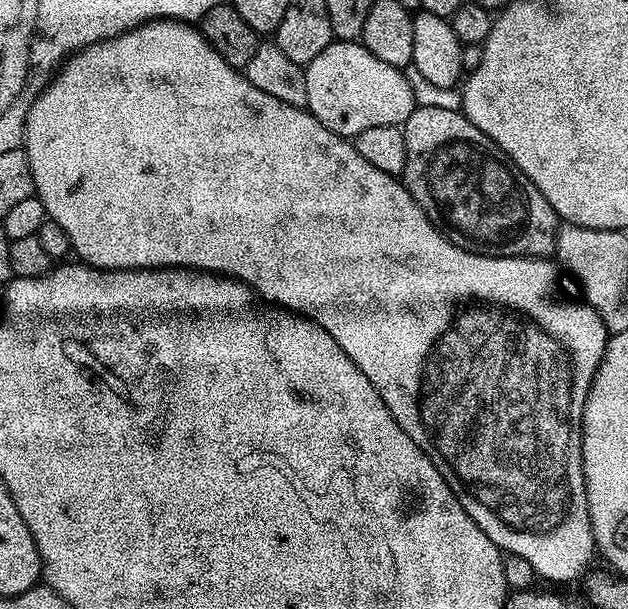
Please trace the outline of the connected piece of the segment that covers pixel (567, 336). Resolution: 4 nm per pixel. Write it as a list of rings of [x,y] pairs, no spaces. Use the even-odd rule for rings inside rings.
[[[174,19],[147,21],[133,30],[87,45],[78,53],[72,53],[62,62],[61,68],[47,82],[42,93],[29,107],[29,115],[23,128],[22,148],[27,151],[29,171],[33,175],[34,196],[38,197],[40,203],[45,207],[50,224],[55,224],[67,236],[68,243],[75,248],[75,253],[79,256],[76,258],[82,264],[92,265],[95,269],[206,269],[209,273],[221,273],[225,277],[238,277],[240,281],[251,286],[264,301],[276,307],[290,309],[292,313],[297,313],[300,317],[307,317],[310,321],[317,322],[321,328],[329,331],[329,335],[333,335],[333,339],[337,339],[341,351],[345,351],[345,355],[349,355],[349,359],[353,359],[353,363],[357,363],[357,367],[363,372],[365,379],[369,379],[369,383],[373,383],[373,387],[377,387],[377,391],[381,395],[385,407],[389,407],[393,419],[397,419],[397,423],[409,435],[409,439],[413,439],[413,443],[417,443],[417,447],[421,447],[423,453],[428,455],[463,453],[463,457],[436,456],[434,458],[435,466],[441,471],[441,475],[447,480],[451,490],[457,494],[465,511],[477,523],[477,527],[481,527],[485,531],[485,535],[489,535],[489,539],[497,548],[504,554],[513,554],[527,559],[532,564],[536,575],[542,579],[544,577],[547,581],[571,581],[578,573],[579,577],[588,570],[591,565],[589,564],[591,556],[596,556],[597,550],[593,527],[589,519],[589,503],[587,502],[585,475],[583,474],[583,412],[585,411],[585,399],[591,390],[595,373],[599,370],[599,364],[603,362],[603,352],[607,349],[609,334],[601,315],[597,315],[597,311],[593,311],[591,305],[580,303],[578,300],[576,300],[577,302],[562,301],[559,298],[560,270],[554,260],[541,257],[482,257],[480,253],[470,253],[457,247],[440,229],[435,228],[435,224],[425,215],[425,211],[421,211],[421,207],[417,207],[413,195],[409,195],[409,191],[399,177],[390,177],[385,171],[377,171],[377,167],[372,167],[362,155],[357,155],[354,144],[348,138],[329,131],[329,127],[322,125],[306,109],[298,109],[289,103],[281,103],[281,99],[273,99],[273,95],[265,95],[265,91],[257,91],[257,87],[253,87],[253,83],[249,83],[247,76],[240,70],[234,69],[229,63],[225,63],[225,59],[221,59],[221,55],[217,55],[215,48],[204,39],[202,32],[194,24],[186,21]],[[491,473],[495,477],[519,476],[519,481],[523,484],[524,491],[527,492],[527,509],[525,506],[519,505],[519,493],[515,489],[463,489],[463,485],[485,484],[490,479]]]

